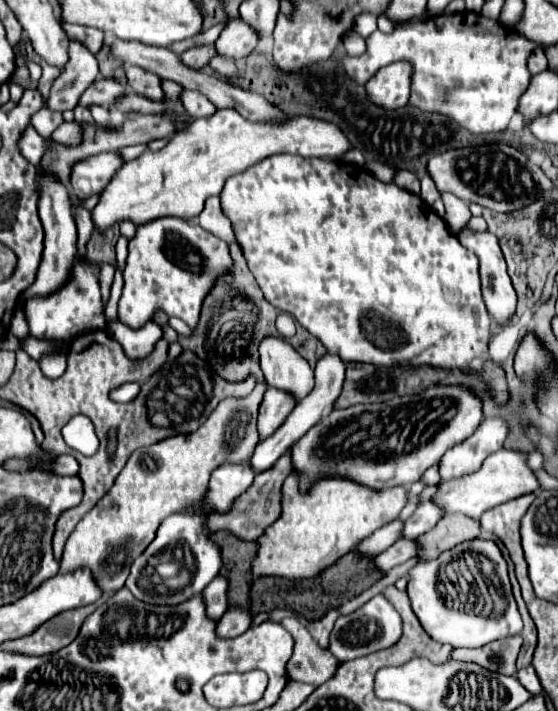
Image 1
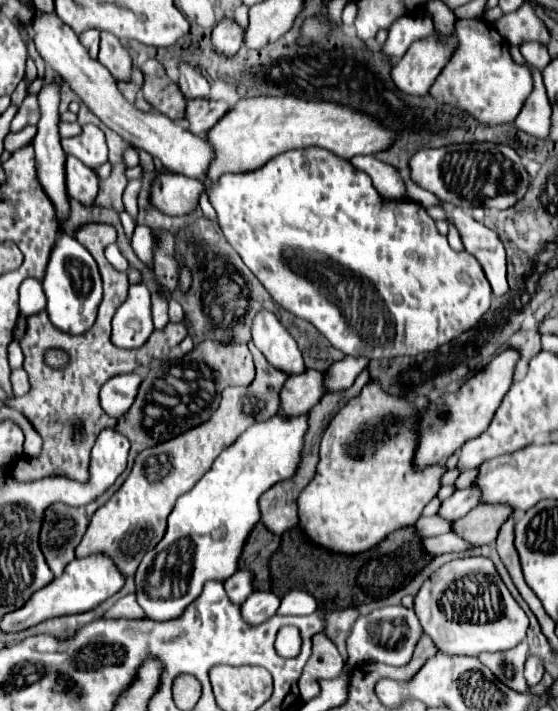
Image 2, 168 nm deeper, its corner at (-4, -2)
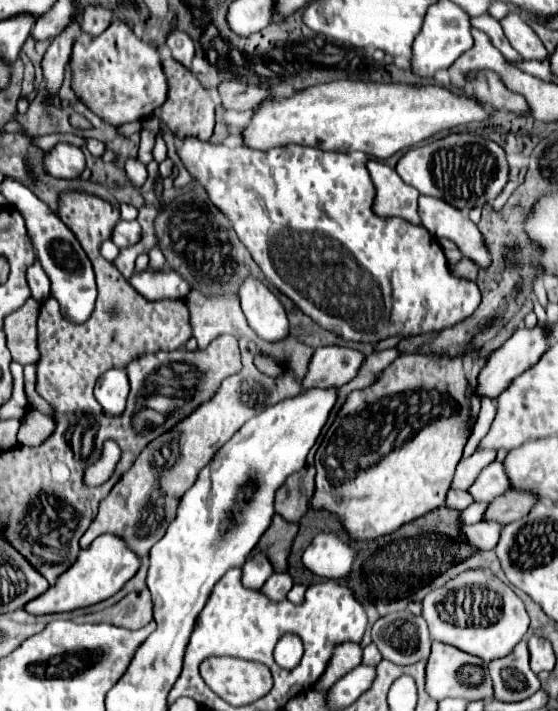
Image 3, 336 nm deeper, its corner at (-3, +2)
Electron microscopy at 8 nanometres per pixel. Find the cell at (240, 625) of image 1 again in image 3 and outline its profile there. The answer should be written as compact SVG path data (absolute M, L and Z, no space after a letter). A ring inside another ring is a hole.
M273 574L265 582L265 586L261 588L261 592L265 592L265 596L273 598L275 602L281 602L287 596L287 592L291 590L291 586L293 586L291 576L287 576L287 574Z

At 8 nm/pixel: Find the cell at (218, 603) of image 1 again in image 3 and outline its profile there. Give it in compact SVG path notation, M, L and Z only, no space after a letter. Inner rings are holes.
M255 554L255 556L251 556L251 558L243 564L241 572L243 572L241 582L245 584L245 588L249 588L249 590L259 590L259 588L265 584L265 580L273 574L273 568L271 568L267 556Z

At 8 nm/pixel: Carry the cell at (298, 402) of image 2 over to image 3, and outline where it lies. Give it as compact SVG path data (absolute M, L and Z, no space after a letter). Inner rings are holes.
M327 346L317 348L311 356L307 374L301 382L303 390L309 388L339 388L355 378L359 366L363 362L363 354L351 348Z

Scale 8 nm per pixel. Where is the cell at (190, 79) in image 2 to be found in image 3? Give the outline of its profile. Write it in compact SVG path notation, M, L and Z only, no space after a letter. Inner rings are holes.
M173 30L173 32L167 36L167 46L171 48L173 58L175 58L179 64L185 64L185 68L191 68L191 62L193 62L193 58L195 58L195 46L193 46L193 40L191 40L185 32Z

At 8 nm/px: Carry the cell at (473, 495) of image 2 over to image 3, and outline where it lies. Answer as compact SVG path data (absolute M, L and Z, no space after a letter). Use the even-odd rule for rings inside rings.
M493 462L481 472L481 476L477 476L477 480L469 486L469 492L471 492L475 502L487 502L489 504L497 496L501 496L507 488L509 488L509 480L503 472L503 464Z

